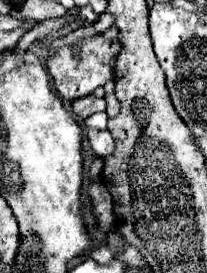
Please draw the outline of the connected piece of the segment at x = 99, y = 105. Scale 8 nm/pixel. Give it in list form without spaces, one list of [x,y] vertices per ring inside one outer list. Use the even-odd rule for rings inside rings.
[[[86,95],[86,97],[80,97],[76,101],[72,101],[72,109],[78,117],[86,119],[88,115],[92,113],[98,113],[98,111],[106,111],[106,101],[104,99],[98,99],[94,95]]]

